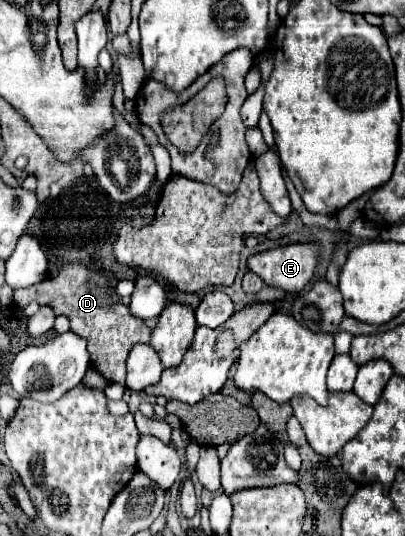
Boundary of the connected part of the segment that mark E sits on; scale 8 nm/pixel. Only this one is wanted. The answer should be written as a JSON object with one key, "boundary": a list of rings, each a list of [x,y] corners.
{"boundary":[[[295,243],[249,257],[249,269],[257,273],[265,285],[279,287],[287,293],[303,291],[315,271],[317,245]]]}

